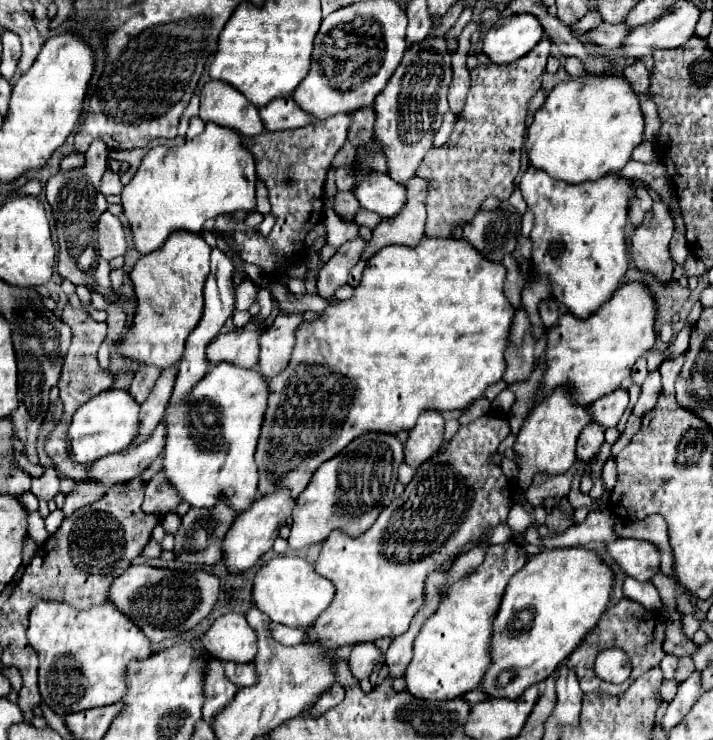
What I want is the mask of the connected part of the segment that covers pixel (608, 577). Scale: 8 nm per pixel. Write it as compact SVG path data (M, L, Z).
M544 548L528 558L526 566L510 580L494 622L492 666L480 688L492 698L518 698L532 684L540 684L580 646L606 612L614 588L612 568L588 548Z

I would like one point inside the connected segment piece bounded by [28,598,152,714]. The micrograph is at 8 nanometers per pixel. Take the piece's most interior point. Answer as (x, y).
(100, 641)

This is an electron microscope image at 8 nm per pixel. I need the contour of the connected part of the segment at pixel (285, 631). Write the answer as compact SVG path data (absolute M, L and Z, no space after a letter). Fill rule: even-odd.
M272 622L270 630L272 630L272 638L284 646L296 646L296 644L302 644L308 640L308 632L300 630L300 628L288 628L284 624L280 626L280 624Z

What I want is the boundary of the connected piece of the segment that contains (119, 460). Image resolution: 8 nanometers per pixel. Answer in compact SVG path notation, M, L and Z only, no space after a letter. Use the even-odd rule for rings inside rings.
M162 418L162 422L152 432L152 436L148 436L148 440L144 440L142 444L92 462L88 470L88 478L112 486L116 482L128 482L140 476L164 450L166 432L168 432L168 424L166 418Z

